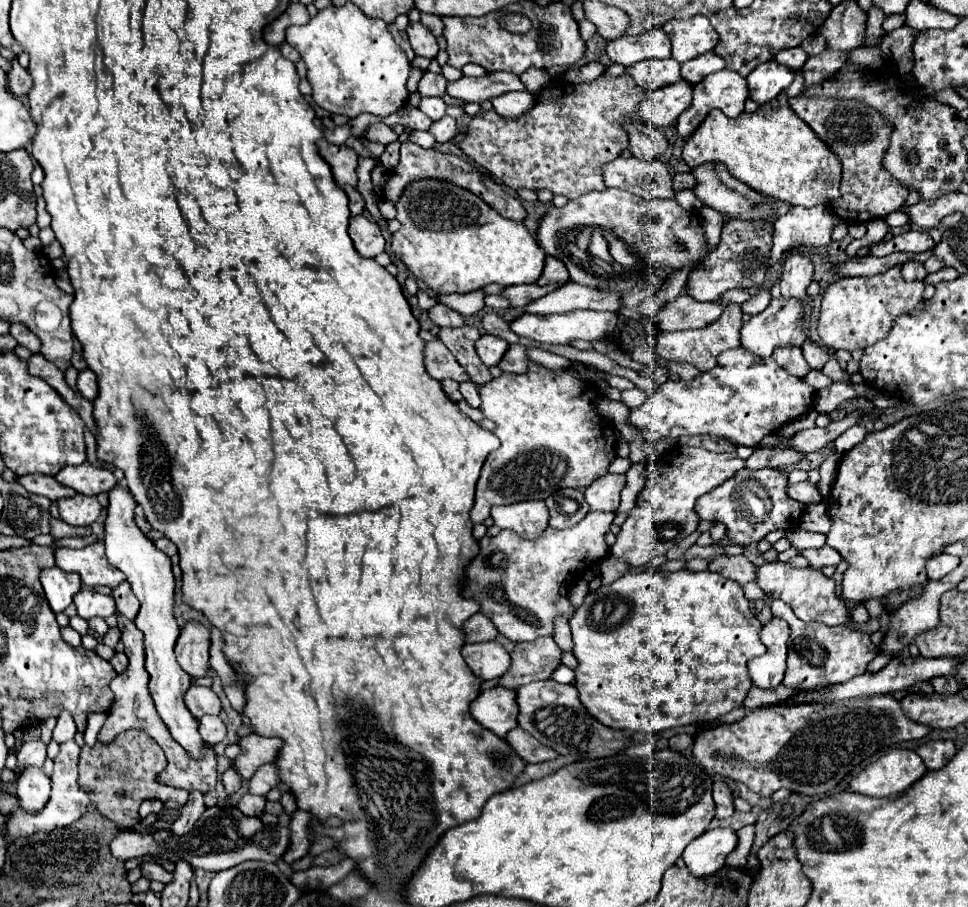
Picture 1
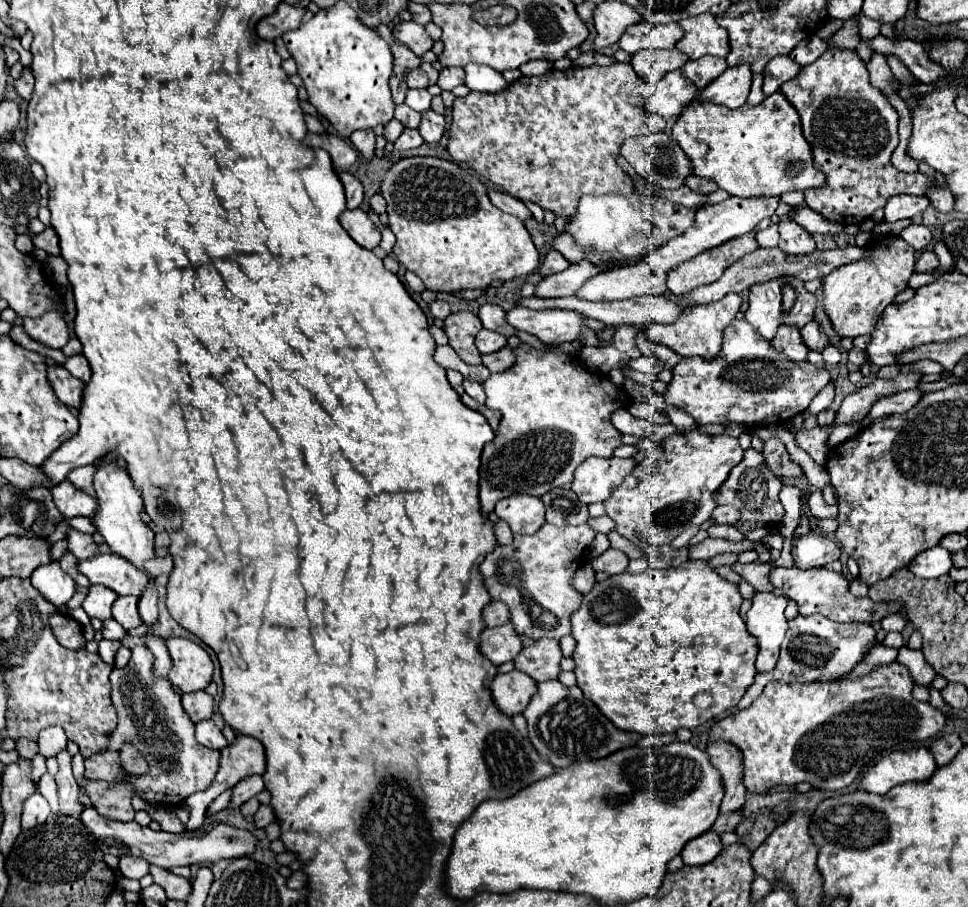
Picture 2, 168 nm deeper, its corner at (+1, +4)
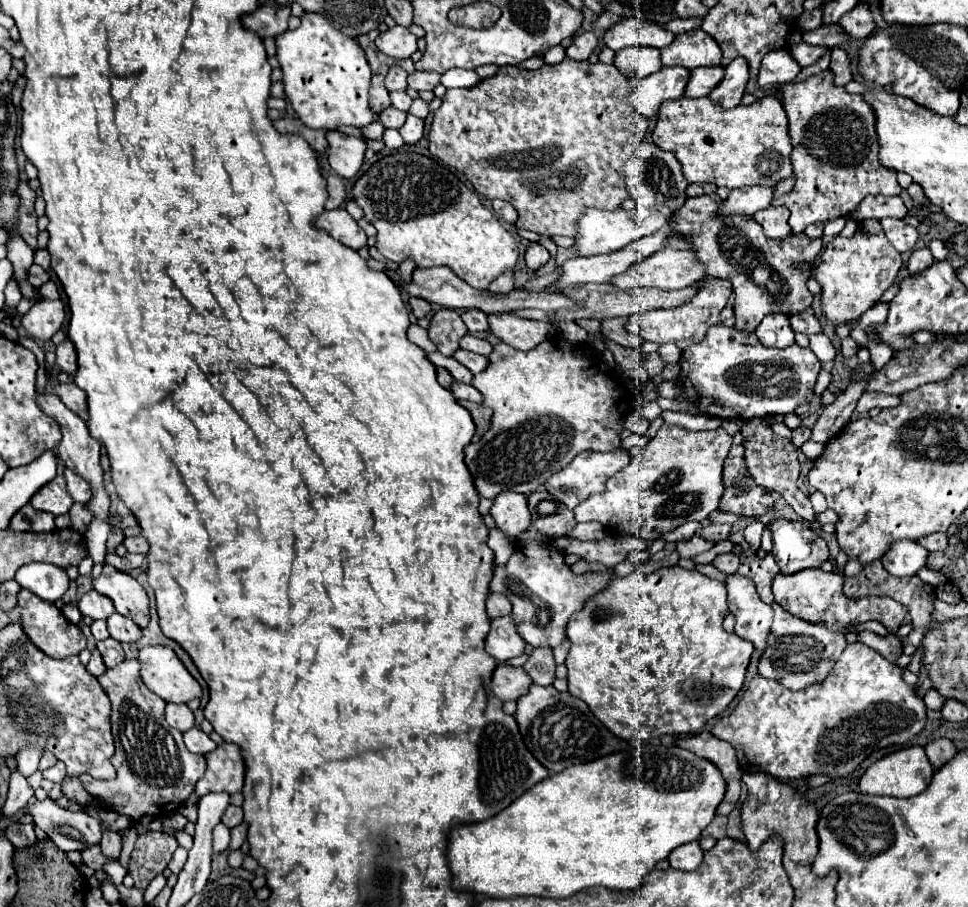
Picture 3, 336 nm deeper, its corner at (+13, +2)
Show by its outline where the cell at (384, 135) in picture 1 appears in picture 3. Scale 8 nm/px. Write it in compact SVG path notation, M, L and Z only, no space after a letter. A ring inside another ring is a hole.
M333 130L327 132L327 144L327 160L331 168L343 178L353 178L363 164L363 154L367 148L365 140Z

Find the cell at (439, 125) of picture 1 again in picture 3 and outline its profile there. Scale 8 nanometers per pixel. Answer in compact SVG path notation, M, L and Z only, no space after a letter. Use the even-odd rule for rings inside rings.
M407 114L407 122L399 128L399 134L401 134L401 138L403 138L407 144L419 142L421 136L423 136L423 120L417 118L417 116Z

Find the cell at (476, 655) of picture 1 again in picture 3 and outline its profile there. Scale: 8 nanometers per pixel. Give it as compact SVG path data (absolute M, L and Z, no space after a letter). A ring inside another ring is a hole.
M501 616L501 618L491 620L491 632L487 636L485 650L497 662L505 662L515 656L521 656L525 652L525 646L527 646L527 642L523 642L523 638L519 638L511 616Z

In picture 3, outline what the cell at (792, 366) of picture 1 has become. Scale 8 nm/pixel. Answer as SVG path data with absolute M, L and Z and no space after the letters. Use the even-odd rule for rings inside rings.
M767 314L767 318L763 318L763 322L757 326L755 334L763 346L787 348L795 342L795 332L789 326L787 314Z

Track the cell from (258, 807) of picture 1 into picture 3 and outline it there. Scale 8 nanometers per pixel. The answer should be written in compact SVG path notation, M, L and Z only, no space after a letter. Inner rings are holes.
M227 806L227 810L225 810L221 822L223 822L225 826L229 826L229 828L239 826L239 824L243 822L243 810L241 810L239 806Z

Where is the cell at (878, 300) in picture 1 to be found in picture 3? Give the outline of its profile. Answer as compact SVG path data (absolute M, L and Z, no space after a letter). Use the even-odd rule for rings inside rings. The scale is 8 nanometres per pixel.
M879 220L859 222L859 228L853 238L835 236L825 246L821 262L813 272L815 280L823 288L821 302L829 322L843 324L857 320L895 282L899 268L901 268L901 254L887 242Z

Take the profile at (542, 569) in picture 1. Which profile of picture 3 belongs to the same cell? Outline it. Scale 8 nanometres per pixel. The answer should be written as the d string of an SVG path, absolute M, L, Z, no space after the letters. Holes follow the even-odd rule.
M519 544L515 554L509 558L507 566L495 566L495 574L491 580L491 592L505 594L513 604L513 620L517 624L517 632L525 642L533 648L555 648L563 644L567 638L567 622L569 616L583 608L583 602L595 596L605 582L609 582L614 574L606 572L586 572L575 574L565 564L563 554L555 550L551 544Z

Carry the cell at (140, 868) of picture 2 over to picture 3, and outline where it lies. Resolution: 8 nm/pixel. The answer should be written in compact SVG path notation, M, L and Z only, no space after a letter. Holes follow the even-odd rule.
M89 846L89 848L81 850L81 858L83 858L83 864L87 864L87 866L93 868L93 870L101 870L103 864L111 862L111 860L107 860L107 858L101 854L99 846Z

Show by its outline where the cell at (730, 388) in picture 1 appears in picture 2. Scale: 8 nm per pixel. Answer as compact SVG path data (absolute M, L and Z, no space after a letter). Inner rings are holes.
M735 320L725 328L723 348L711 360L705 362L701 358L683 358L673 368L673 380L669 382L663 400L667 406L687 412L697 424L741 424L741 426L767 426L767 424L785 424L793 416L807 410L811 400L829 384L829 374L823 368L815 368L813 364L787 360L781 352L777 352L767 340L763 340L747 320Z

